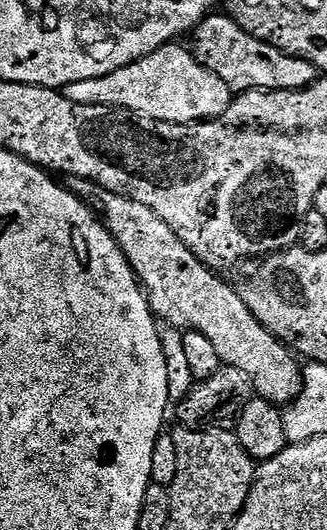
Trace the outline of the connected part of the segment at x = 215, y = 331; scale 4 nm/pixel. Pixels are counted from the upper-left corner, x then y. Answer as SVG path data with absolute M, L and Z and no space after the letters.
M70 178L68 189L95 214L104 216L104 225L138 277L155 319L204 336L216 348L221 365L239 369L254 386L253 393L265 402L285 408L300 395L303 367L299 359L292 352L290 355L291 349L281 339L258 323L258 314L246 307L237 289L217 278L152 208L144 208L136 200L108 192L83 178Z

